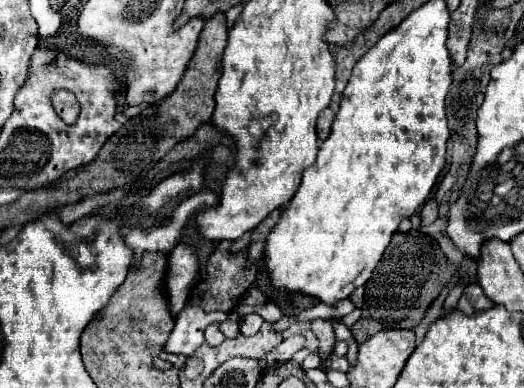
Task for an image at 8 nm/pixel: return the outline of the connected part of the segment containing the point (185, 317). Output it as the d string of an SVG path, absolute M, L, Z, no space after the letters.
M184 307L176 317L174 329L164 345L164 351L190 357L204 343L204 329L210 323L222 319L226 321L228 317L230 317L228 313L206 313L200 307Z

